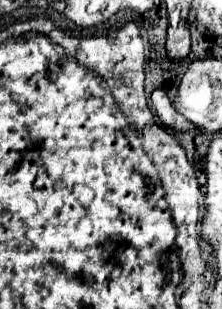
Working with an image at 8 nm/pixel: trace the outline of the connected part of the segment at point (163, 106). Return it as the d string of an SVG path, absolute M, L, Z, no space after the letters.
M153 90L151 94L151 104L159 116L159 120L165 124L165 126L171 126L173 130L189 130L191 124L187 118L183 118L181 114L177 114L177 110L173 108L169 96L165 94L165 90Z

